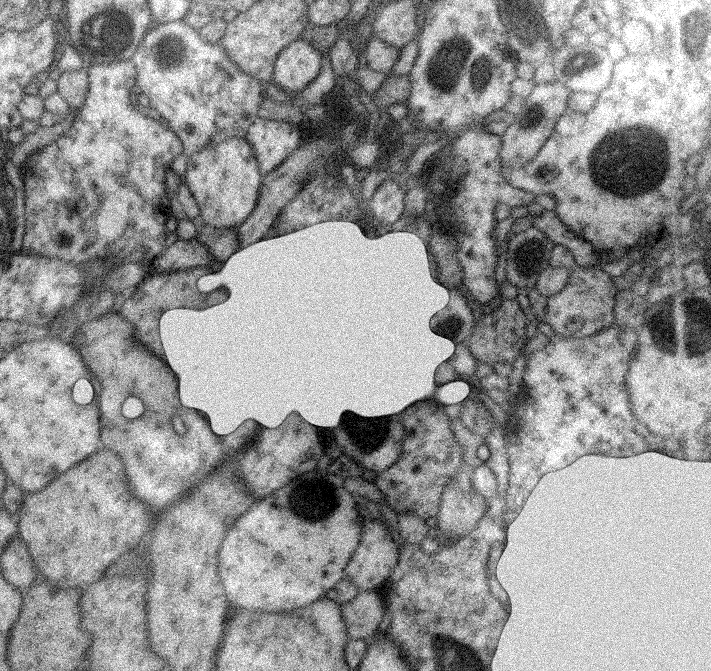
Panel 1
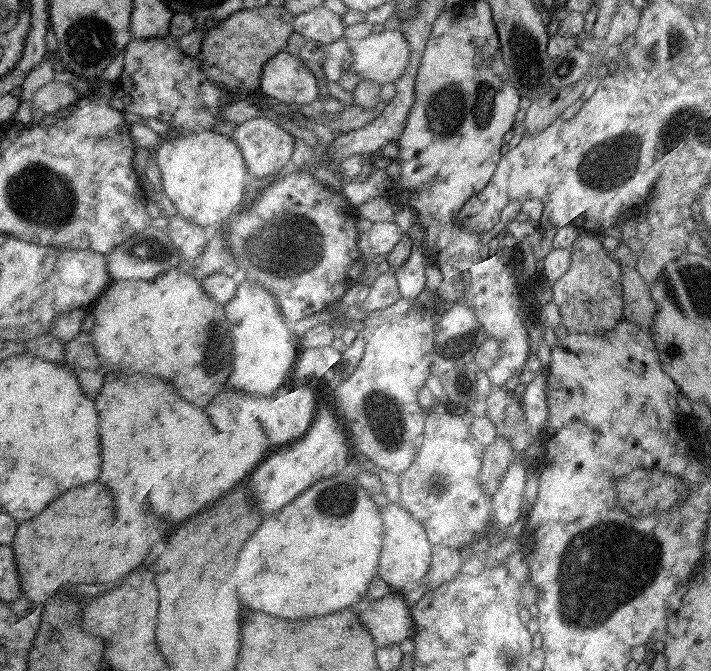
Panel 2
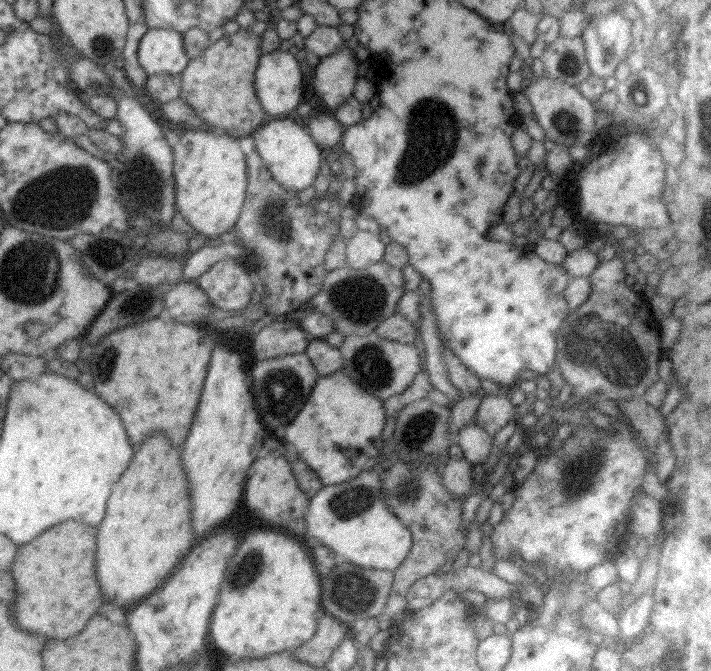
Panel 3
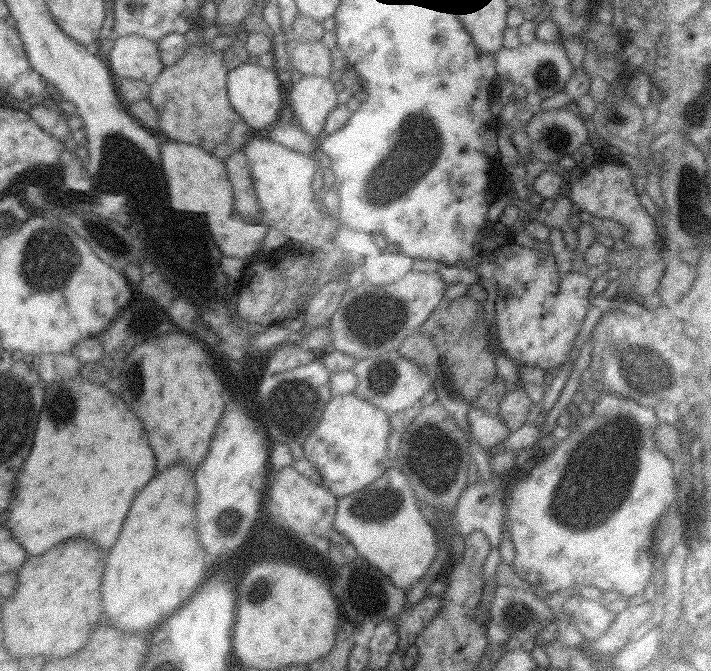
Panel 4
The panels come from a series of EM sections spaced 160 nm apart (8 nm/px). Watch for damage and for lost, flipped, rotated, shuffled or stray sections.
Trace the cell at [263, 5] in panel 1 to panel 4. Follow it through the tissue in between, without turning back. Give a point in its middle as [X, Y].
[192, 104]

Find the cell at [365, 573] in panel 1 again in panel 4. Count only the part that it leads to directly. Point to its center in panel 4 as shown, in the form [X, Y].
[382, 525]

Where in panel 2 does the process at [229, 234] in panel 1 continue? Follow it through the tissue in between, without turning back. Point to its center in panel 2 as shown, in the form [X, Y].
[188, 239]

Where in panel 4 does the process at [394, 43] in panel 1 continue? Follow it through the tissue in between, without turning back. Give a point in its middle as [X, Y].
[312, 97]

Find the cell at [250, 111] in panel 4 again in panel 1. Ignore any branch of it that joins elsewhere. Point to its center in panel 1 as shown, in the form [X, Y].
[298, 65]

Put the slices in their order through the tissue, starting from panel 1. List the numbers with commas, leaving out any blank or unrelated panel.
1, 2, 3, 4

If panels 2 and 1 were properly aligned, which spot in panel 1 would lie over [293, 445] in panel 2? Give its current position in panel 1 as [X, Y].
[251, 462]

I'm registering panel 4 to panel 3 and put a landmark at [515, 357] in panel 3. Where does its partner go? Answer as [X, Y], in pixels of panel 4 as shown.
[534, 358]

